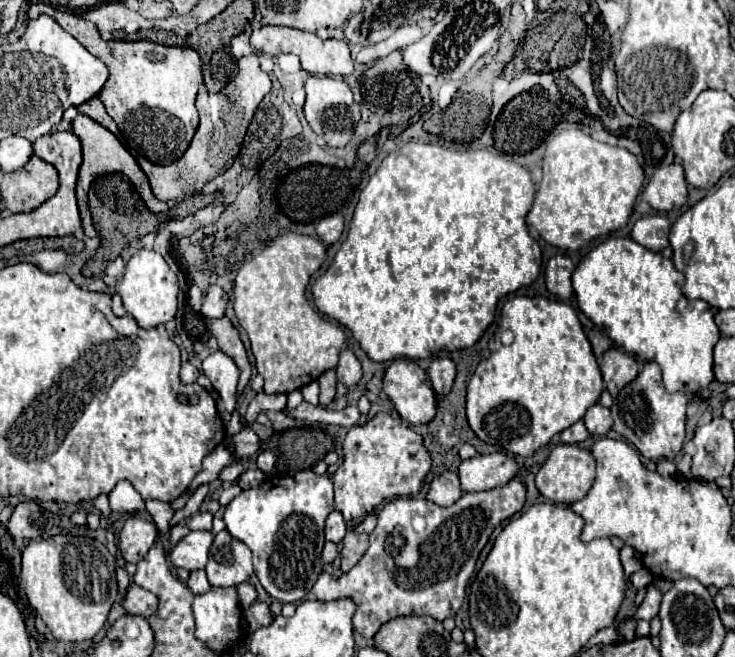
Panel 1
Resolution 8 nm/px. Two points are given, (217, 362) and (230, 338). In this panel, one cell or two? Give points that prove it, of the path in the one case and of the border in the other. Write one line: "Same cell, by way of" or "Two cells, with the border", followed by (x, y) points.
Two cells, with the border (220, 350), (232, 357), (240, 370), (237, 386), (239, 394)

